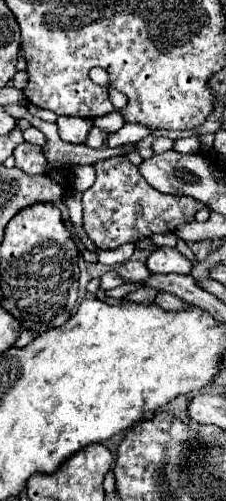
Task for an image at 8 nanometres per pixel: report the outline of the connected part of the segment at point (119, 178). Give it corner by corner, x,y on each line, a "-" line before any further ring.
125,155
97,161
95,175
95,183
83,193
83,229
97,249
115,249
157,233
173,233
179,225
193,221
195,213
203,209
201,203
185,195
165,195
149,187

